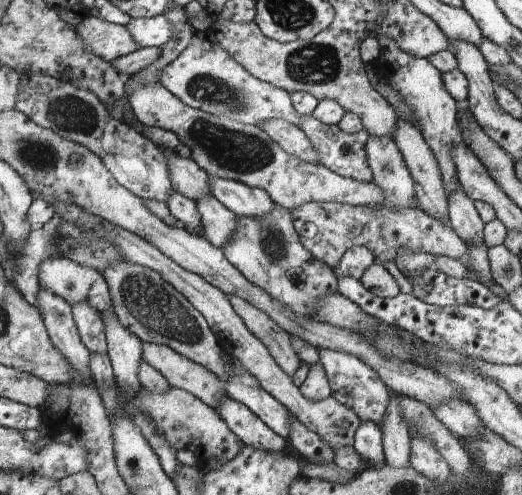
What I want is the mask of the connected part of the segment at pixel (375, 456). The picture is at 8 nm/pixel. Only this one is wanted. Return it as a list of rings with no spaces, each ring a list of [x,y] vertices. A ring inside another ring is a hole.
[[[362,421],[354,436],[354,449],[369,468],[383,468],[386,460],[382,447],[382,431],[375,423]]]

